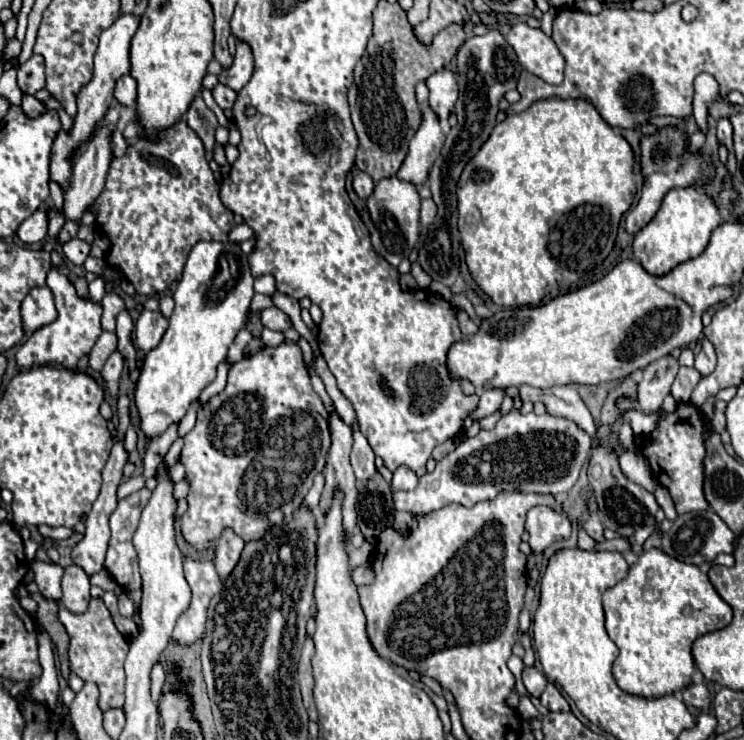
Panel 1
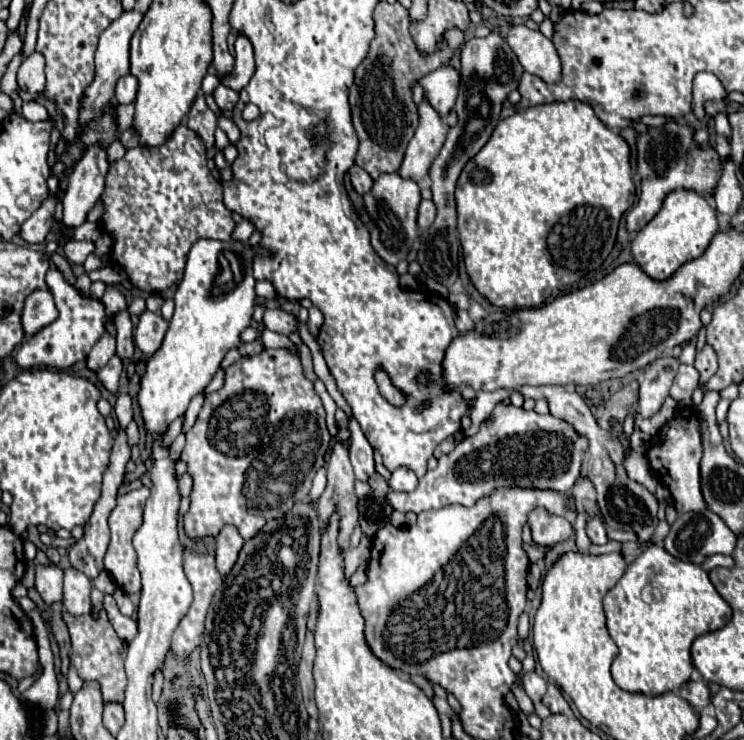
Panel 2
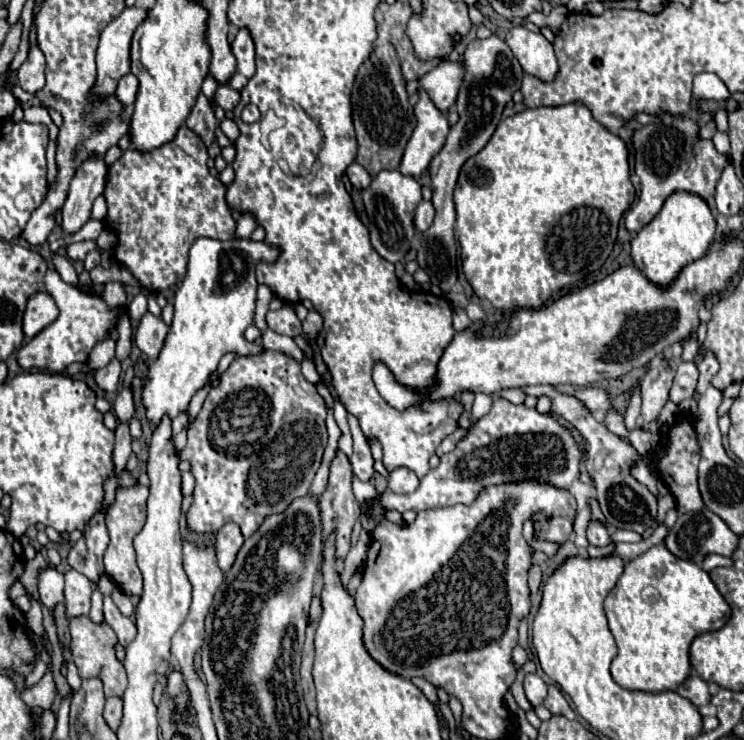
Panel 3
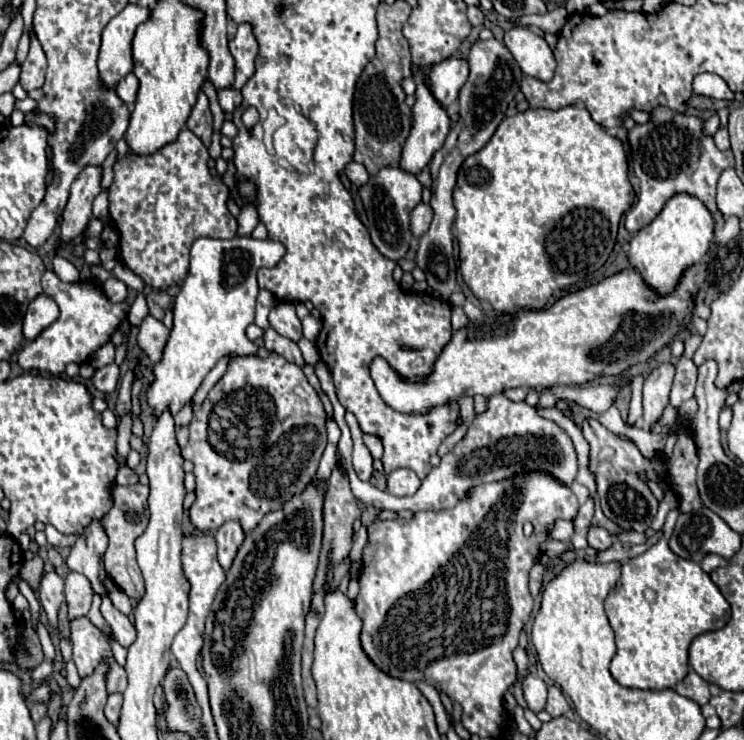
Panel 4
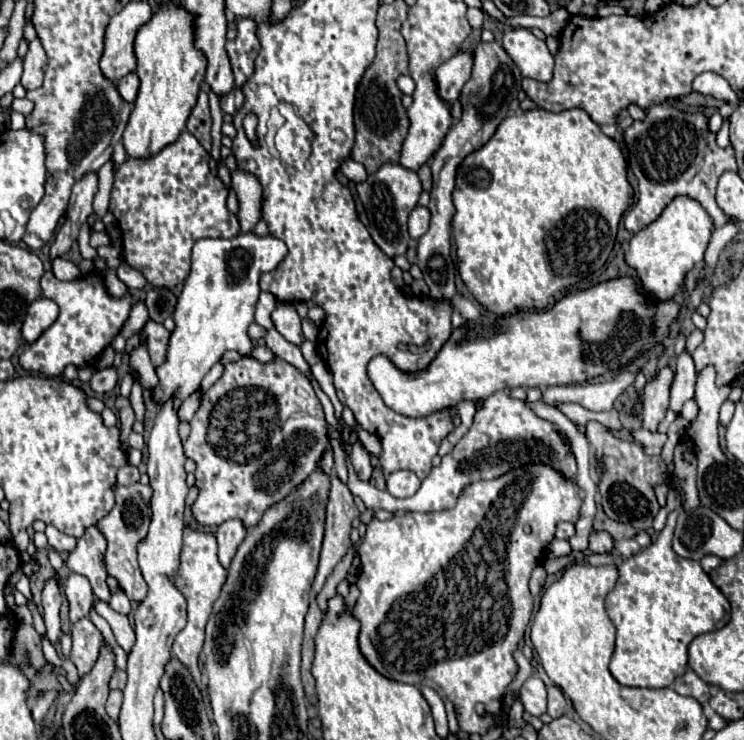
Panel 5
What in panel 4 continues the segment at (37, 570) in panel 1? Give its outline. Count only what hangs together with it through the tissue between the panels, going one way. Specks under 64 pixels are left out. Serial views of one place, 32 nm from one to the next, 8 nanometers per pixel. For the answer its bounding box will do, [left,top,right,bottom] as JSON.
[40,572,64,632]

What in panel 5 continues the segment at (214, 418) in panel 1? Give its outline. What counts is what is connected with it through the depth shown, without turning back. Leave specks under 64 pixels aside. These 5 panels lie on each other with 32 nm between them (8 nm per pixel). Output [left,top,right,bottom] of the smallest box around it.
[184,356,328,528]

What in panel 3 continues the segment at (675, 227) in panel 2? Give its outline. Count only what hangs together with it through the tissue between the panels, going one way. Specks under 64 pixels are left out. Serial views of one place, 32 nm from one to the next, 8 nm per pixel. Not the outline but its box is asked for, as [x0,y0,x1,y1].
[632,192,716,288]

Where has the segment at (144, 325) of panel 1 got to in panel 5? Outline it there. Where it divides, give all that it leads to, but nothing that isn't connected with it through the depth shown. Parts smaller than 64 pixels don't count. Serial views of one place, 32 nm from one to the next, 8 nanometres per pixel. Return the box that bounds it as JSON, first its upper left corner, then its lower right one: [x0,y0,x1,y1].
[142,320,170,366]

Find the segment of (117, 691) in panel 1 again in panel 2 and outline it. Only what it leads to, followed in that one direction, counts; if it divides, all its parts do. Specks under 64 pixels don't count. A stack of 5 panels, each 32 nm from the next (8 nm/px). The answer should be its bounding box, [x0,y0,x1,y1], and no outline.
[64,610,126,702]

